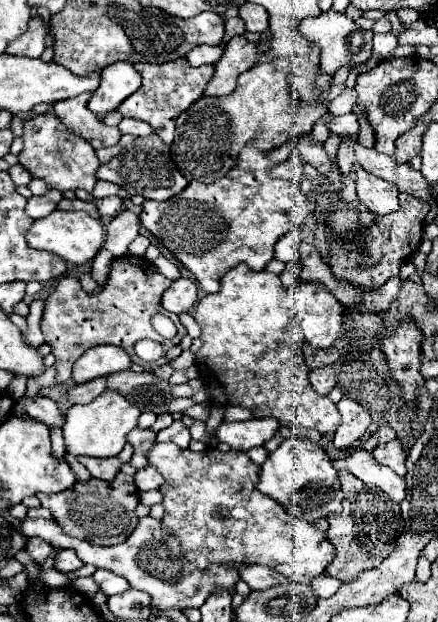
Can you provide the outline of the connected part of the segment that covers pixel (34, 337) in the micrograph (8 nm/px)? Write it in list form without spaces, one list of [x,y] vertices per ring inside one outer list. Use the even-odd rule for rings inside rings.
[[[35,300],[31,304],[31,312],[27,316],[27,332],[23,334],[23,342],[33,348],[39,348],[43,344],[43,334],[39,330],[41,314],[43,314],[43,300]]]

